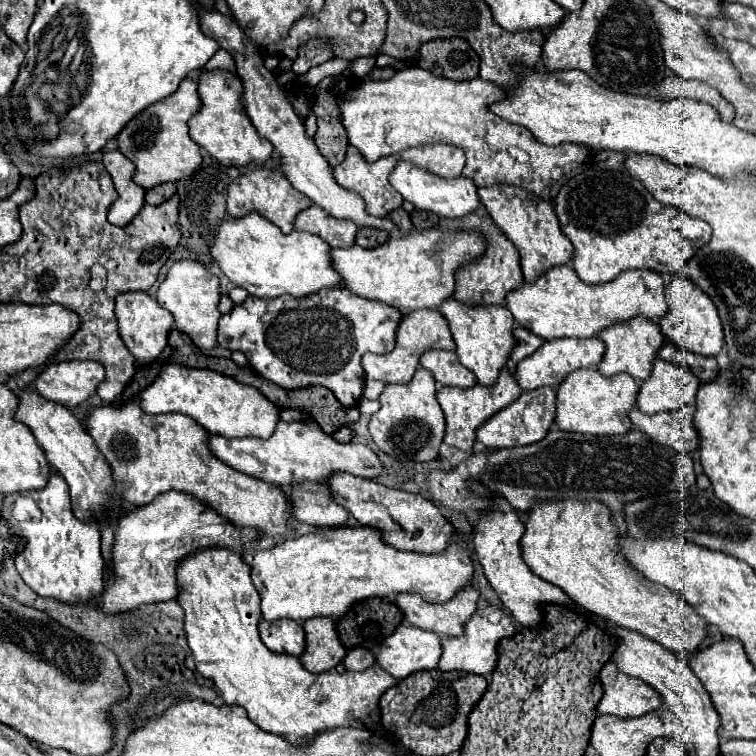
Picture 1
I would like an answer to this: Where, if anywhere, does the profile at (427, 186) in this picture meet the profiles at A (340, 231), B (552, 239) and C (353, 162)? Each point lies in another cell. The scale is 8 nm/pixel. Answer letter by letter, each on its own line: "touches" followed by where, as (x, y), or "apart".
A: apart
B: touches (479, 195)
C: touches (391, 183)

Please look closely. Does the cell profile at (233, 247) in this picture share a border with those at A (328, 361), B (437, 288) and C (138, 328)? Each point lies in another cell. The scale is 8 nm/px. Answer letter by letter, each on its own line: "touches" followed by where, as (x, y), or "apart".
A: touches (294, 296)
B: touches (335, 268)
C: apart

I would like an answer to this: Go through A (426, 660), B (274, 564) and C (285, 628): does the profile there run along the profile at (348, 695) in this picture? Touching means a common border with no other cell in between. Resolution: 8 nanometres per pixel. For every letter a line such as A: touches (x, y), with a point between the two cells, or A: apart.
A: touches (386, 671)
B: touches (257, 592)
C: touches (268, 647)

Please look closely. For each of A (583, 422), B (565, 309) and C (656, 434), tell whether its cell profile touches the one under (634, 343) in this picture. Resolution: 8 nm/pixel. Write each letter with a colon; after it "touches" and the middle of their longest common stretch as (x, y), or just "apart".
A: touches (618, 373)
B: touches (629, 319)
C: apart

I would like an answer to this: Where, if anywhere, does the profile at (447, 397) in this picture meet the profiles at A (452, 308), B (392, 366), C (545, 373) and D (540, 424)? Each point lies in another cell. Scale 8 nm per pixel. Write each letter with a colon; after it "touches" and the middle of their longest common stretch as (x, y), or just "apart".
A: touches (494, 383)
B: apart
C: touches (518, 383)
D: touches (496, 413)

